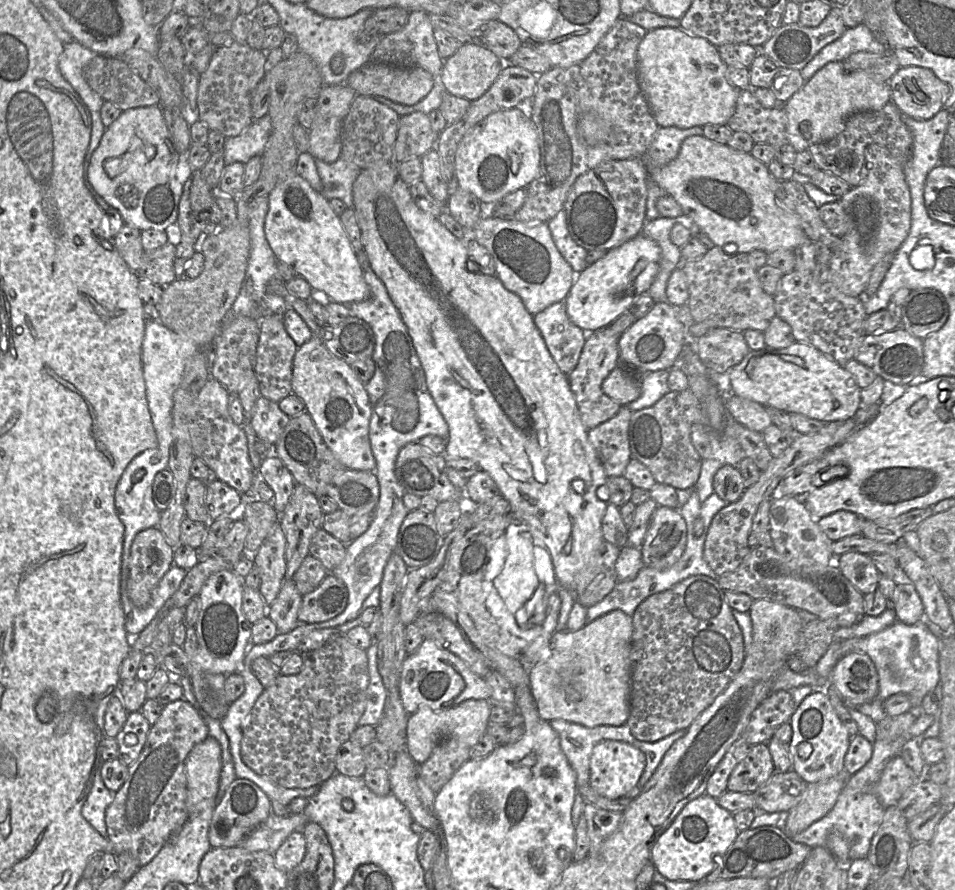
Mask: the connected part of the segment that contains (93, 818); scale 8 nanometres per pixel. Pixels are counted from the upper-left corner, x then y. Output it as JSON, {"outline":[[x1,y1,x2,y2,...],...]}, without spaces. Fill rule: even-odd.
{"outline":[[98,768,92,787,83,803,81,814,97,832,105,837,107,837,105,812,114,795,115,792,105,786,101,776,101,768]]}

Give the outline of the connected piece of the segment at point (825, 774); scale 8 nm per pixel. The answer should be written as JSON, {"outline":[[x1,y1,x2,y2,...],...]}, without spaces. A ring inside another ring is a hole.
{"outline":[[815,691,807,696,794,711,790,721,792,739,789,753,792,758,792,770,807,784,830,779,844,769,844,758,851,737,841,723,828,696,824,691]]}

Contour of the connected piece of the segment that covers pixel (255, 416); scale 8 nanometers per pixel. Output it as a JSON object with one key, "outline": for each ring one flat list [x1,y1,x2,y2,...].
{"outline":[[260,396,253,409,251,426,257,438,275,446,289,420,278,403]]}

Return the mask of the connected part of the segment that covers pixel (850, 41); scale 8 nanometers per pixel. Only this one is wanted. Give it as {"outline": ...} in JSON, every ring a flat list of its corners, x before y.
{"outline":[[861,23,846,28,837,40,823,47,801,70,804,81,808,81,818,70,830,62,843,61,856,52,884,53,886,44,875,37,870,29]]}

